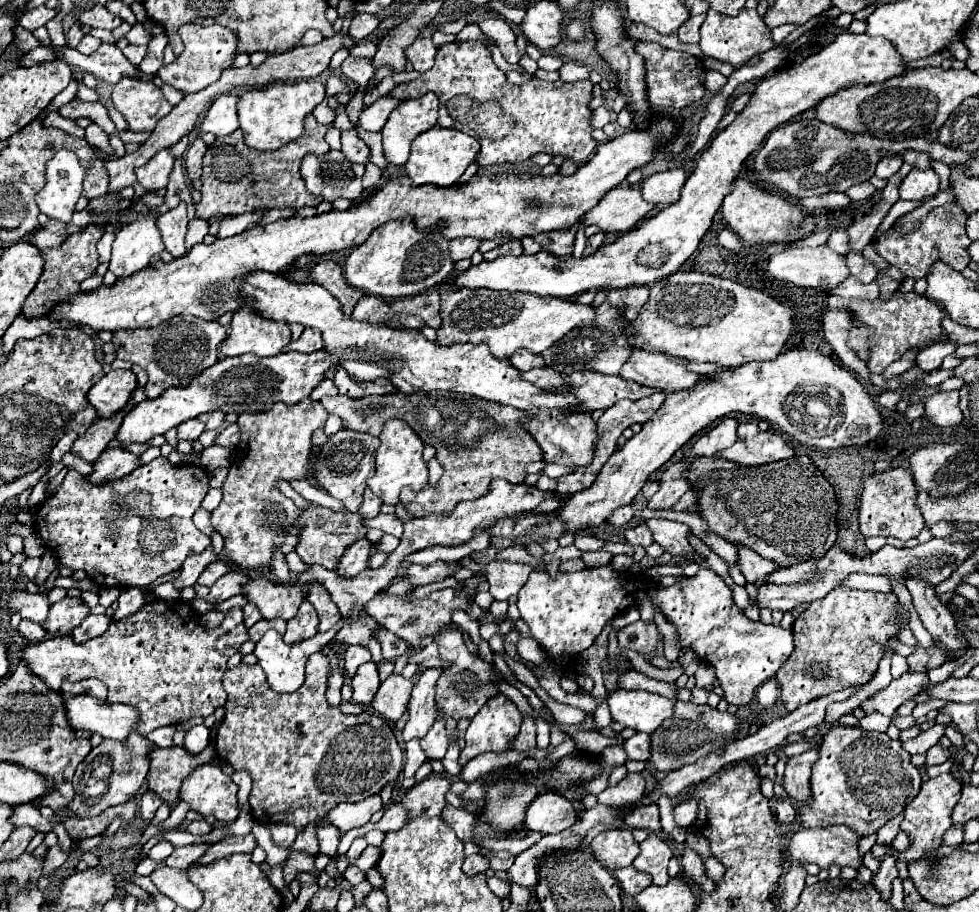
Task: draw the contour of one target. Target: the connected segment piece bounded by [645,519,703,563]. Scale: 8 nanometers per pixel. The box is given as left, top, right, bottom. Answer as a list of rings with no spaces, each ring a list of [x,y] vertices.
[[[647,519],[645,525],[651,529],[653,541],[665,547],[665,551],[669,551],[671,555],[687,555],[697,563],[703,561],[703,557],[697,555],[687,541],[689,527],[685,523],[669,521],[669,519]]]

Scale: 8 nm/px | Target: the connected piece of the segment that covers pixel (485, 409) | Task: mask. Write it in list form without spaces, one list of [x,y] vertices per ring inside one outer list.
[[[429,391],[429,393],[389,393],[377,397],[353,399],[345,395],[325,397],[321,405],[327,413],[341,417],[343,429],[363,431],[379,435],[389,419],[403,419],[425,445],[437,449],[437,461],[443,467],[443,477],[437,485],[427,485],[417,495],[409,495],[409,501],[401,499],[401,505],[413,517],[427,517],[429,513],[451,513],[463,499],[483,497],[489,487],[489,479],[507,479],[511,483],[523,483],[525,463],[541,461],[542,451],[533,437],[521,427],[521,411],[509,409],[509,405],[497,405],[495,401],[481,401],[481,397],[457,397],[457,393]]]

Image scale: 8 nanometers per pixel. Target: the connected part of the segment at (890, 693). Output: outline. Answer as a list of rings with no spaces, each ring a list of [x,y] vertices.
[[[905,673],[899,679],[893,679],[885,689],[871,695],[867,701],[863,701],[861,709],[865,713],[877,711],[877,713],[891,717],[899,709],[899,705],[903,705],[907,699],[919,695],[921,689],[927,685],[927,681],[929,679],[925,673]]]

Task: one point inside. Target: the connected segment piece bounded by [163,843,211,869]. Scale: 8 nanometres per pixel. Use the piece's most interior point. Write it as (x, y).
(181, 858)

